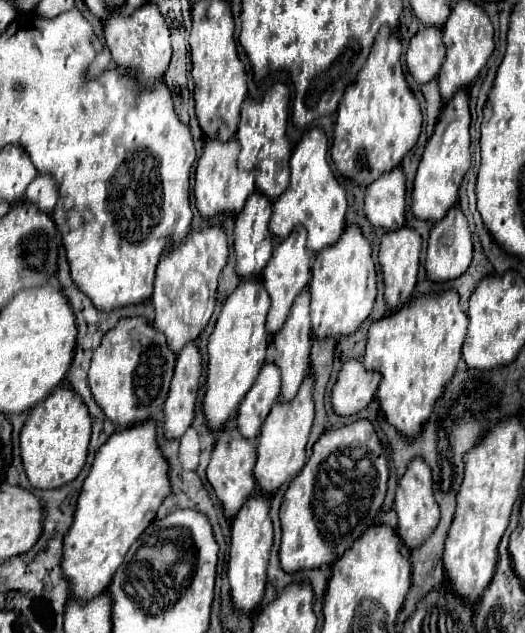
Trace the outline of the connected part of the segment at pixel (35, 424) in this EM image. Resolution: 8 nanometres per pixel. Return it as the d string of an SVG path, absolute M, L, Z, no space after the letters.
M58 386L46 400L34 406L20 434L20 452L30 484L34 488L54 490L72 482L86 462L90 428L92 420L88 416L86 404L68 386Z

